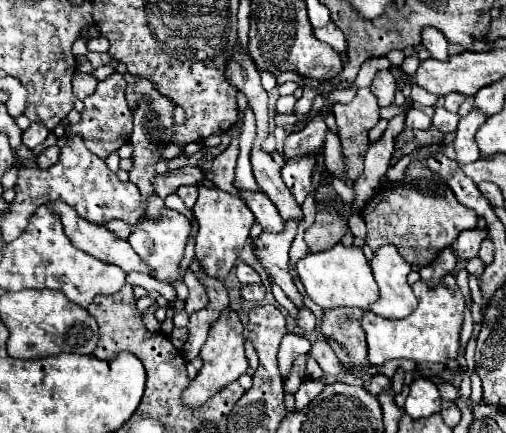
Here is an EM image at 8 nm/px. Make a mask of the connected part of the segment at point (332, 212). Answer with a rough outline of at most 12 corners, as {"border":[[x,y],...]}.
{"border":[[330,183],[314,193],[316,221],[304,233],[312,253],[350,231],[348,205]]}

